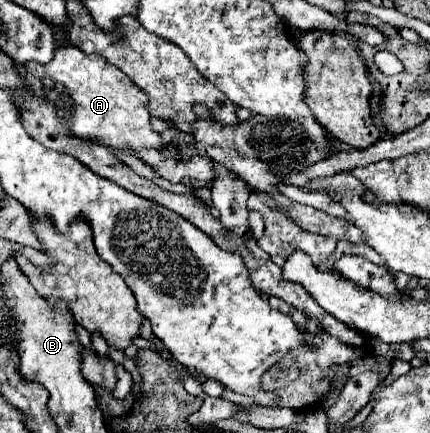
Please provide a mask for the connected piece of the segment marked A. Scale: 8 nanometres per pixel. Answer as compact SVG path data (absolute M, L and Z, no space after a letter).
M60 47L52 63L40 67L40 63L26 63L26 71L32 71L36 77L50 77L56 83L62 83L72 95L72 119L70 131L76 137L86 141L98 141L128 155L136 155L144 149L166 149L168 143L162 141L162 135L150 125L148 95L136 87L120 69L114 69L98 55L86 55L78 47Z

